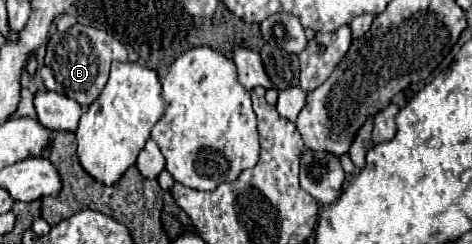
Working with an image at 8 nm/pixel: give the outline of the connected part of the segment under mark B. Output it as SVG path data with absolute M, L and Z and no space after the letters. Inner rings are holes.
M75 24L67 32L55 32L47 42L45 66L41 68L41 78L47 90L65 94L77 100L81 106L89 106L103 90L109 78L109 66L113 62L113 36L93 26Z

